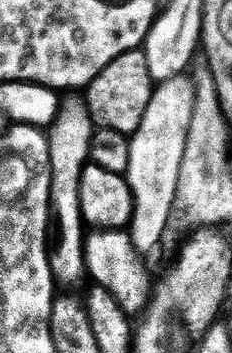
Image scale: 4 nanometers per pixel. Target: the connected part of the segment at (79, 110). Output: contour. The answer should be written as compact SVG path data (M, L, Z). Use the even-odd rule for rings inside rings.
M84 98L69 99L60 104L57 118L53 120L47 131L49 141L49 167L53 170L53 184L49 187L49 195L53 198L53 215L57 218L57 244L49 255L49 267L53 275L69 287L87 275L85 266L86 228L81 217L81 202L79 201L79 185L83 169L90 162L95 124L89 116L89 109Z

